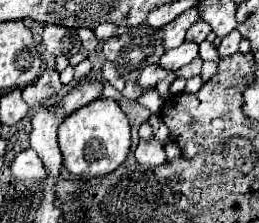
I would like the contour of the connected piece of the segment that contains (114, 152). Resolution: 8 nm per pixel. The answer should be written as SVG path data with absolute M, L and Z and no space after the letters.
M97 99L67 117L57 131L63 165L69 173L81 177L105 177L113 173L127 157L131 145L131 129L125 113L113 99Z

